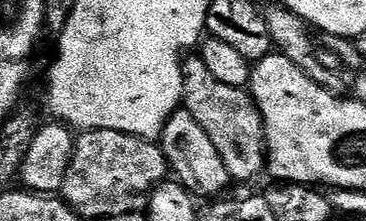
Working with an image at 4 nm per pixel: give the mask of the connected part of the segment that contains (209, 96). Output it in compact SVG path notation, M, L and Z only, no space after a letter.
M198 53L182 60L182 107L192 113L192 117L196 117L196 125L208 133L212 145L216 145L216 153L220 153L220 161L228 165L231 180L238 182L239 179L246 183L267 170L266 130L253 94L240 87L224 85L224 81L219 81L209 71L208 65L204 65Z

